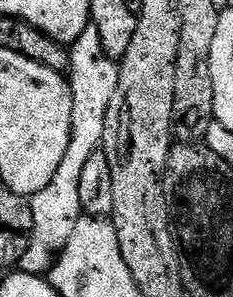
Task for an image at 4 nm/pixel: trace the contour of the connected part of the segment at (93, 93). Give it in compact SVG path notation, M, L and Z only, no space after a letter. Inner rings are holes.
M91 23L69 49L67 80L73 96L71 143L67 147L67 155L63 155L63 163L59 163L59 171L55 171L55 179L51 179L43 191L31 198L35 227L31 247L27 247L19 266L20 272L36 277L48 274L52 269L54 261L67 247L71 231L75 231L75 223L79 223L83 215L79 203L79 179L83 176L87 159L91 159L91 155L101 149L107 107L111 107L115 87L119 87L118 62L109 57L107 51L103 51L103 39L99 39L99 31Z

